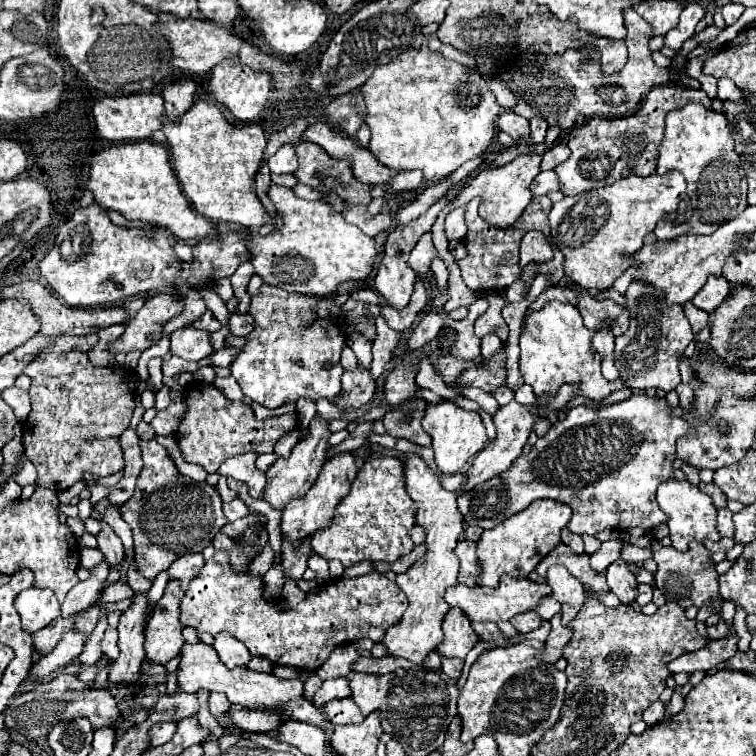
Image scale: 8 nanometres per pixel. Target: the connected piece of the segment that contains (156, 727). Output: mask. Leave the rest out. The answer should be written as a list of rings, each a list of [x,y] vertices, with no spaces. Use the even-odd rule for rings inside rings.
[[[164,721],[164,723],[154,723],[148,731],[148,737],[150,737],[150,747],[154,745],[164,745],[166,741],[172,739],[176,731],[176,723],[174,721]]]

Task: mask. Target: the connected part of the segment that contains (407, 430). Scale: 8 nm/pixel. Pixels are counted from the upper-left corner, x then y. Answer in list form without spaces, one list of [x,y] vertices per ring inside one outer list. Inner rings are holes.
[[[400,363],[388,373],[386,383],[384,383],[384,397],[386,397],[386,403],[390,405],[390,411],[384,415],[382,423],[384,423],[388,435],[402,437],[402,439],[408,439],[416,445],[428,447],[430,445],[430,435],[422,429],[422,417],[424,417],[426,401],[416,395],[418,389],[420,389],[416,385],[416,373],[418,373],[418,367],[414,363]]]

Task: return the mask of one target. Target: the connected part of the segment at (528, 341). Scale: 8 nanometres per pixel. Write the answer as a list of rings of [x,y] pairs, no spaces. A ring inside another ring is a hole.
[[[550,301],[540,311],[524,317],[520,335],[520,373],[528,385],[532,385],[536,397],[542,393],[556,393],[562,383],[582,383],[580,395],[600,401],[612,391],[618,391],[618,379],[608,381],[600,373],[600,357],[592,349],[594,331],[586,329],[578,307],[570,303]]]

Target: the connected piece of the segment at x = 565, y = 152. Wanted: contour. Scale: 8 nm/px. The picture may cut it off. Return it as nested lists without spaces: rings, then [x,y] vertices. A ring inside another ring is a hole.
[[[554,143],[544,155],[542,155],[542,171],[554,169],[558,163],[562,163],[564,159],[568,159],[570,149],[564,143]]]

